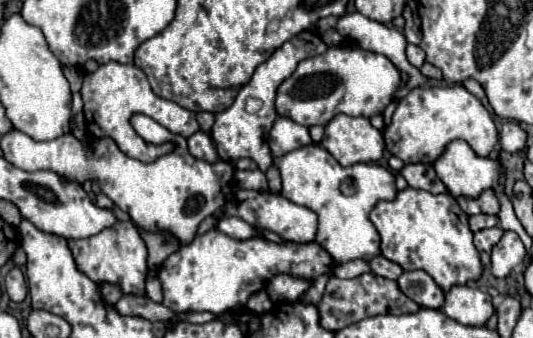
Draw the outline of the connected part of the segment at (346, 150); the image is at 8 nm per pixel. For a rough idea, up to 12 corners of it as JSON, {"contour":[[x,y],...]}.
{"contour":[[334,116],[320,142],[342,166],[376,162],[382,132],[364,116]]}

